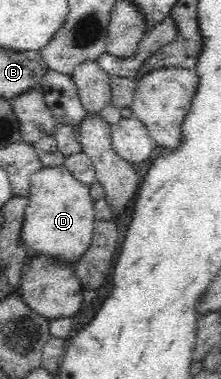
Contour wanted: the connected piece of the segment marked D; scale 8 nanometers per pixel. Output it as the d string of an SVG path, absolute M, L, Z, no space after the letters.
M65 165L44 166L31 175L30 183L29 204L25 208L25 222L21 226L22 240L30 249L31 256L41 254L58 262L69 262L74 265L89 249L95 231L95 200L91 196L90 185L77 180Z

